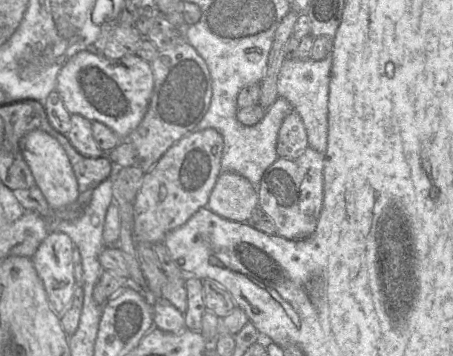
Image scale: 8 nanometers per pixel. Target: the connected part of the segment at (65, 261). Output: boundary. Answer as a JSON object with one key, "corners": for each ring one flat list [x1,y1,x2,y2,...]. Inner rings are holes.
{"corners":[[50,231,31,259,38,276,44,284,51,308,61,317,71,305,76,286,72,240,63,232]]}

